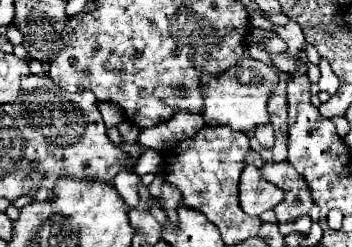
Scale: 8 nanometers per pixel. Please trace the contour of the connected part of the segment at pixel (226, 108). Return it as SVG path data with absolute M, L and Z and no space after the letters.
M247 59L247 65L229 67L221 75L201 73L199 77L199 93L203 99L203 119L207 125L229 125L235 131L247 133L249 129L269 123L267 115L267 99L269 89L277 83L277 73L257 59Z

